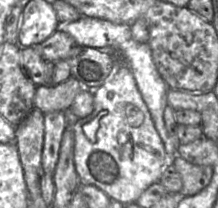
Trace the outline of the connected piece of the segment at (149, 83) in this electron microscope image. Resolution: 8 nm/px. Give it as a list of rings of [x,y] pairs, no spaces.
[[[82,16],[77,21],[63,24],[60,30],[69,33],[81,46],[96,48],[99,50],[109,51],[111,55],[120,55],[131,69],[137,88],[151,114],[154,125],[164,143],[165,151],[168,156],[178,154],[178,143],[169,135],[164,121],[164,110],[168,105],[167,93],[169,86],[161,77],[152,58],[152,51],[148,43],[140,43],[133,39],[131,25],[117,24],[108,20]]]

